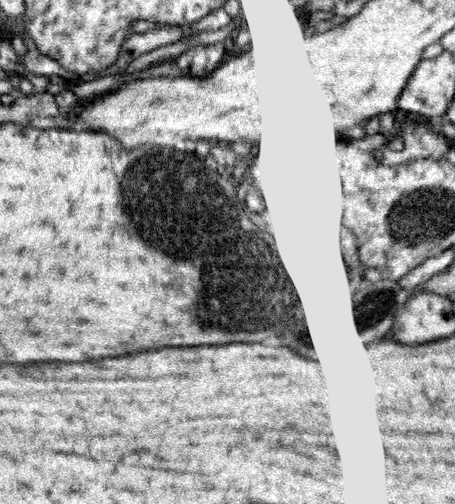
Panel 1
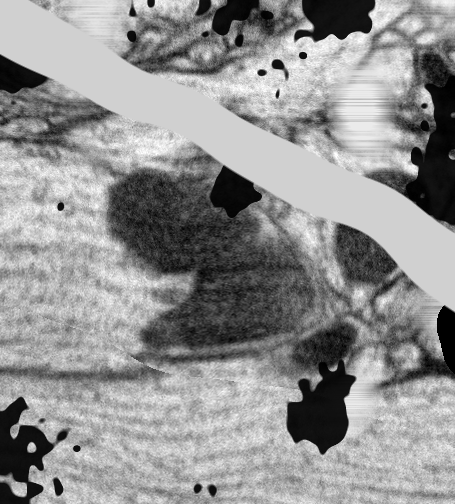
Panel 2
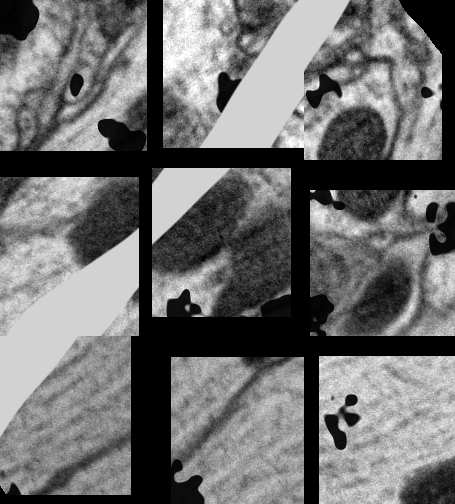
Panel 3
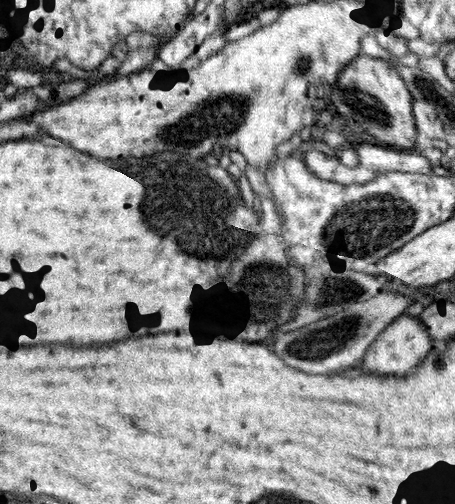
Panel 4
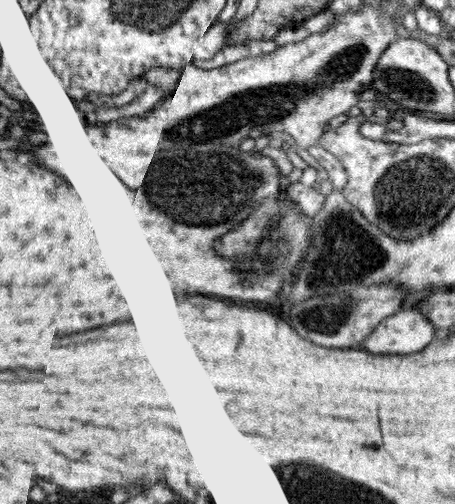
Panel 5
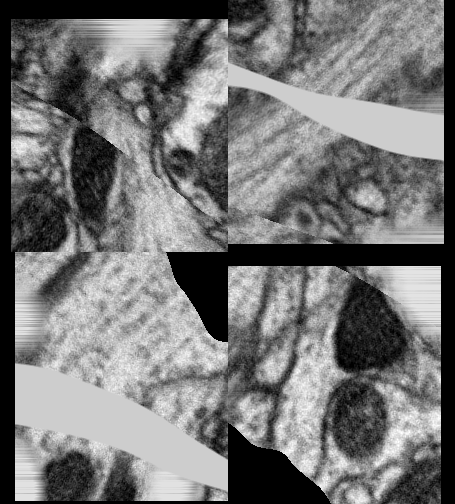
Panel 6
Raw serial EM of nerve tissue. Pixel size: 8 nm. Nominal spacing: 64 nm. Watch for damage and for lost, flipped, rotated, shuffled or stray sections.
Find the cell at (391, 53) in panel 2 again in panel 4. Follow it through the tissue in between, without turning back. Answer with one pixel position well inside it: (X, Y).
(374, 96)

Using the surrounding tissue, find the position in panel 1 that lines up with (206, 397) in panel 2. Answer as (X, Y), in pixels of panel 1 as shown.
(190, 369)

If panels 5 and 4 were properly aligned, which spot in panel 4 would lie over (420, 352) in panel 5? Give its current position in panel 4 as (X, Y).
(416, 375)

